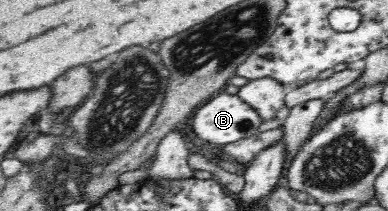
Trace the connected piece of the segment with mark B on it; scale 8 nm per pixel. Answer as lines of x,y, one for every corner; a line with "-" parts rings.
221,93
200,105
194,131
207,142
228,145
259,133
263,117
239,95

